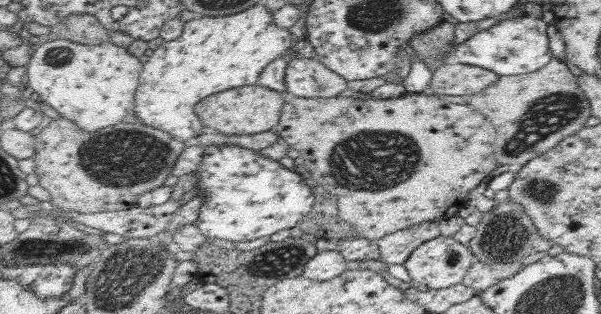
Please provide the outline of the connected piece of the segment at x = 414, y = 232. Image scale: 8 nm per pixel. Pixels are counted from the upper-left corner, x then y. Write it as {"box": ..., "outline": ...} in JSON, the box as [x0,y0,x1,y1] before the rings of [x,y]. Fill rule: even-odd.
{"box":[377,221,440,264],"outline":[[[436,221],[420,223],[408,229],[390,233],[377,241],[381,260],[388,264],[404,264],[422,243],[440,236]]]}

